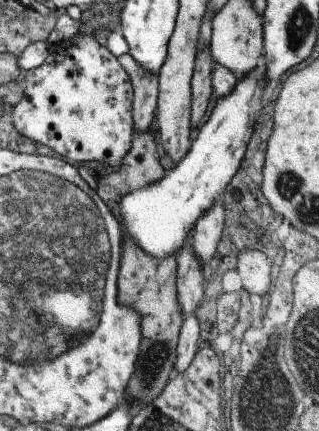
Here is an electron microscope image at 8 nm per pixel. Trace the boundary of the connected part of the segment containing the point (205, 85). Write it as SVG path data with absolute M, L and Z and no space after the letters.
M208 44L197 51L194 60L194 71L190 78L190 128L198 127L202 123L202 116L206 111L210 96L213 96L211 65L214 63L216 61L210 57Z

